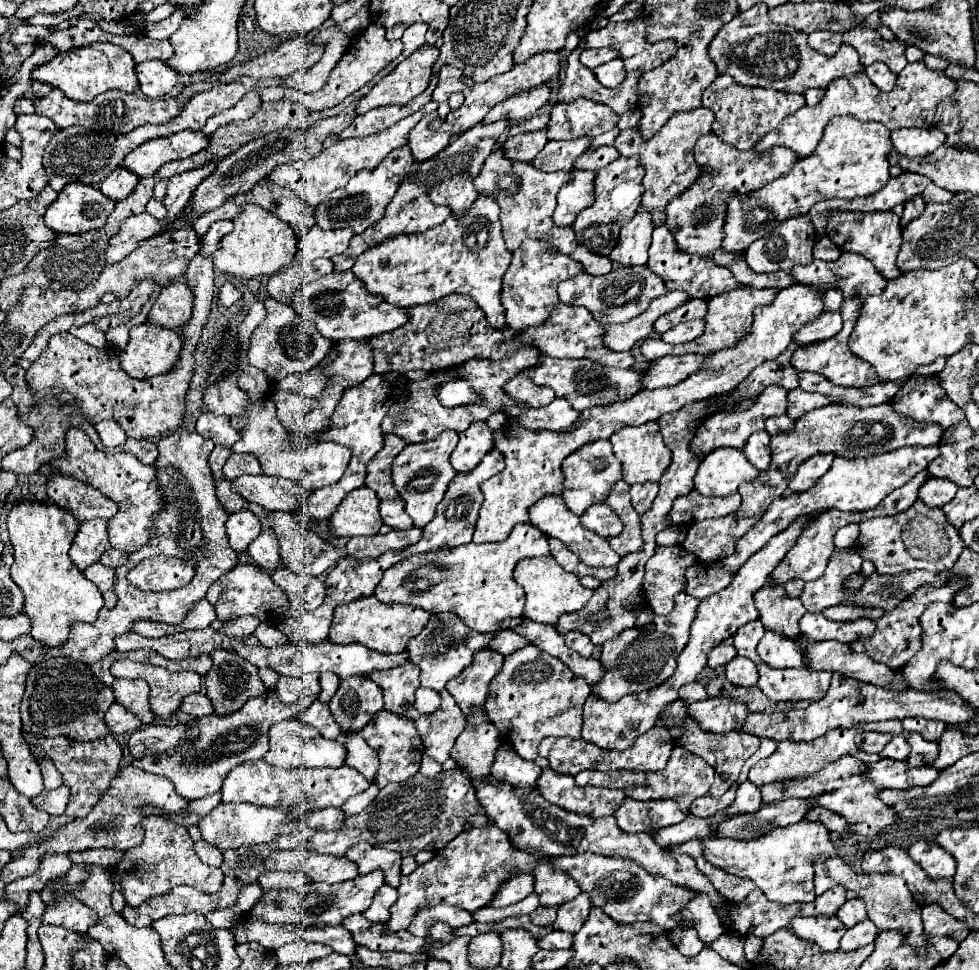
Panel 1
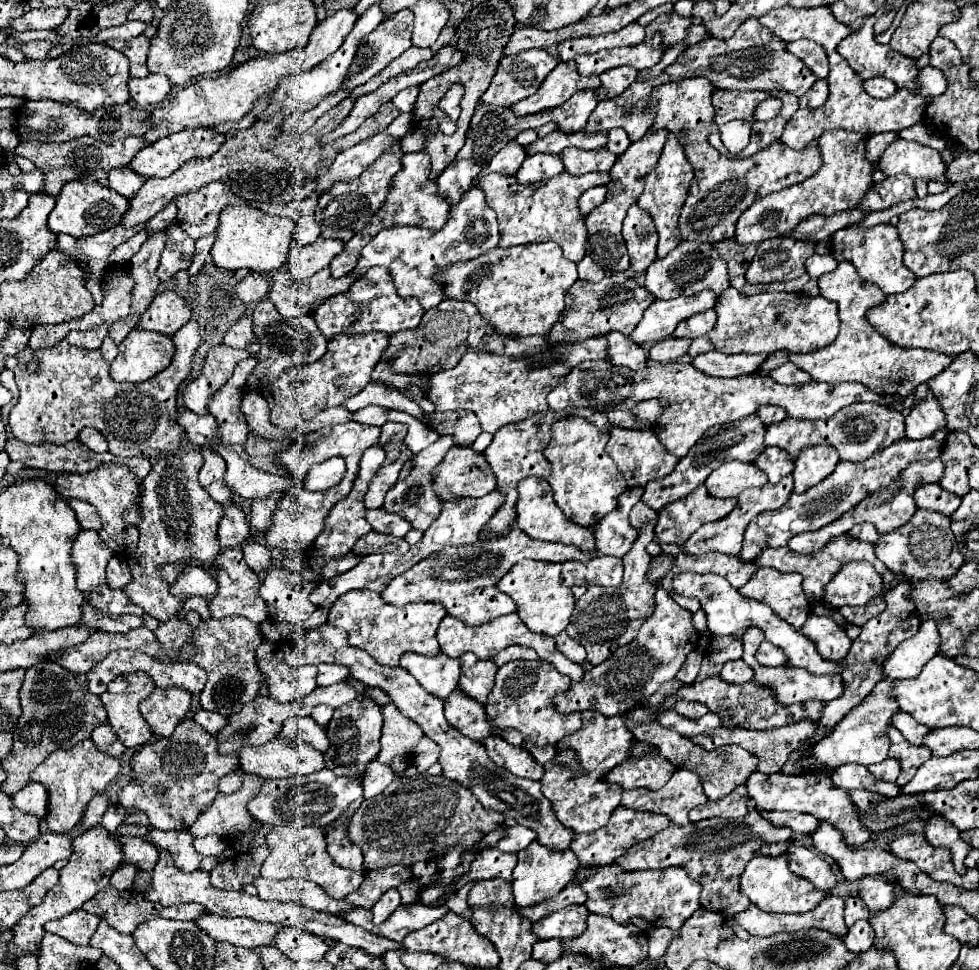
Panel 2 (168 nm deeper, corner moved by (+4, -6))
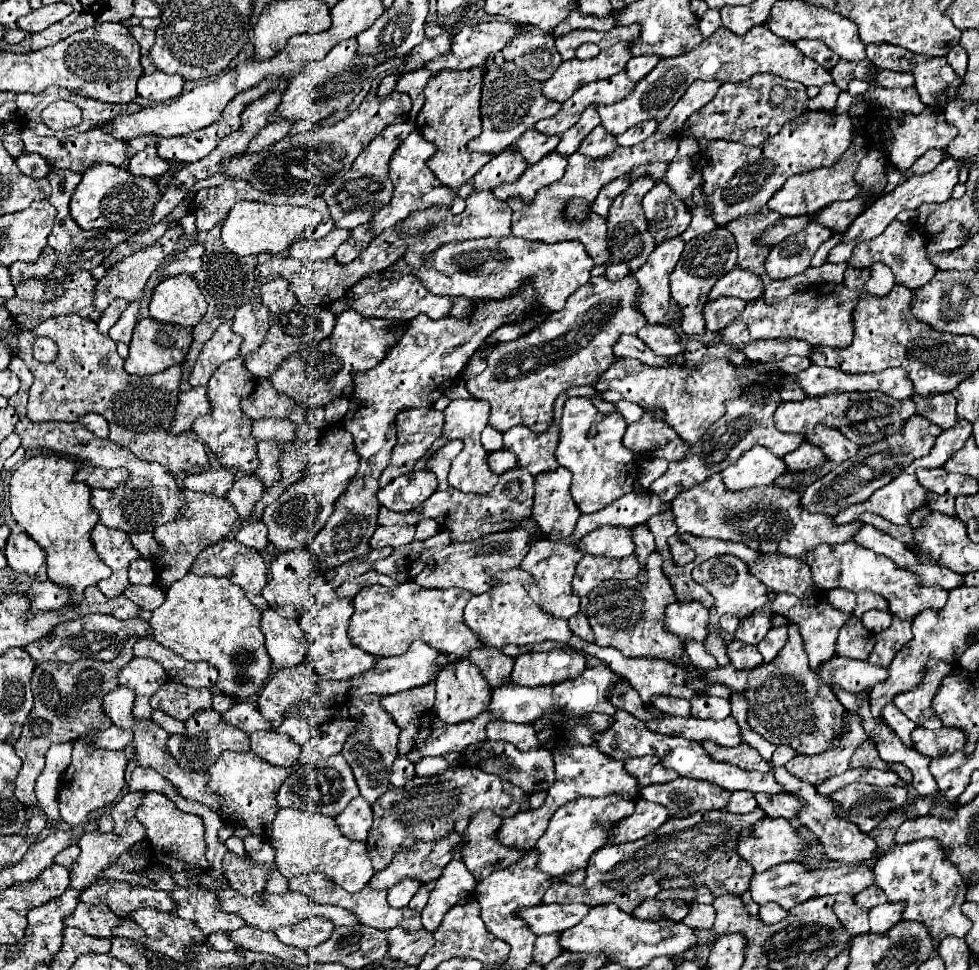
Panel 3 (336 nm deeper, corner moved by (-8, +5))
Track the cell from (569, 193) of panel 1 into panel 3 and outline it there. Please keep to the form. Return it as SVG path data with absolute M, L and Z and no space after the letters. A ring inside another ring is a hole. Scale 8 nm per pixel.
M624 177L614 179L612 183L604 185L602 191L598 193L596 201L592 203L592 211L594 211L596 215L600 215L600 217L608 217L608 209L610 209L610 205L612 205L612 201L614 201L622 191L626 191L628 185L630 185L630 183L628 183Z

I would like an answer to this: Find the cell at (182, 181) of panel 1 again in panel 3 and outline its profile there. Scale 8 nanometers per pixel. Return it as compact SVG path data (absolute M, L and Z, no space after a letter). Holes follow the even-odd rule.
M134 301L134 303L130 303L130 307L124 311L124 315L118 319L118 323L110 329L110 337L116 341L116 343L130 343L130 339L132 339L132 331L134 331L134 327L136 327L136 321L138 321L138 309L140 309L140 303L138 301Z

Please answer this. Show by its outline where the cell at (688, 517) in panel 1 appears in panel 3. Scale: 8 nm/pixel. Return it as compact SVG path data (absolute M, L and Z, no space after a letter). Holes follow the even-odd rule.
M716 473L704 483L682 491L672 501L672 513L676 517L678 533L690 533L696 537L712 537L722 541L744 543L760 553L784 553L802 559L812 547L820 543L846 543L860 529L862 523L836 525L832 515L810 513L800 505L800 493L788 487L752 487L744 491L730 491L722 475Z

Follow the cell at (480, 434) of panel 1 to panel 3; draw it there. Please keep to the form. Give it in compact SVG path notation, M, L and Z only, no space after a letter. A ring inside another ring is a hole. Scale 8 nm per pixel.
M450 441L446 447L438 449L434 455L428 457L428 465L432 467L432 471L436 471L436 475L442 475L442 479L438 479L438 487L436 487L434 495L428 501L424 501L412 513L394 513L394 511L388 511L388 509L380 507L378 525L404 525L404 523L408 523L410 517L414 517L414 521L430 517L430 519L438 521L440 527L444 527L444 529L450 531L450 541L452 543L462 543L462 541L478 541L480 537L496 531L496 527L500 527L500 531L512 529L512 527L516 527L514 519L530 517L530 513L532 513L532 501L534 501L534 477L528 475L528 471L524 471L524 469L512 469L512 471L504 473L500 477L500 483L492 491L492 495L472 495L472 493L466 495L466 493L456 491L448 483L450 465L452 465L454 457L462 451L462 447L464 445L458 443L458 441ZM512 481L520 483L520 495L514 497L514 499L506 497L506 493L504 493L506 485L512 483Z

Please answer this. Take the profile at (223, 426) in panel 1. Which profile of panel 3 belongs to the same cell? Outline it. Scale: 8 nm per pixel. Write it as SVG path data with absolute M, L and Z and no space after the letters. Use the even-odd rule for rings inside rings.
M192 387L190 391L180 393L174 421L170 425L170 433L180 435L190 431L194 419L200 415L206 415L208 411L210 411L210 403L206 395L206 387Z

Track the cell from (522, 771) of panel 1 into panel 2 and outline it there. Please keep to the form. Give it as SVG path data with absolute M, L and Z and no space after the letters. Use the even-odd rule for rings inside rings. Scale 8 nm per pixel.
M486 738L484 748L490 756L492 762L496 762L496 766L506 768L508 772L512 772L514 776L522 776L522 778L530 778L530 780L540 780L544 770L540 764L536 764L536 760L530 754L524 754L524 750L520 750L518 746L508 744L502 738Z

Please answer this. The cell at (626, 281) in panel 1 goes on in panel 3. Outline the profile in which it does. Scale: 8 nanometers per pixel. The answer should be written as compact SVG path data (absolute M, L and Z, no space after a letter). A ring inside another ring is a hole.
M628 275L628 279L620 279L620 283L608 283L608 279L604 277L590 277L590 281L584 287L580 287L568 297L564 309L548 315L548 319L542 325L538 325L534 331L530 331L528 335L516 341L500 343L500 347L496 347L496 351L492 351L492 355L488 357L486 369L480 375L468 379L466 383L468 391L476 399L484 399L490 403L492 407L490 427L494 427L500 433L516 425L526 425L534 433L548 431L554 419L552 405L556 403L556 399L572 387L580 387L580 385L594 387L600 375L614 363L612 347L618 343L620 335L636 333L646 323L644 315L640 315L632 307L634 301L636 301L636 281L632 279L632 275Z

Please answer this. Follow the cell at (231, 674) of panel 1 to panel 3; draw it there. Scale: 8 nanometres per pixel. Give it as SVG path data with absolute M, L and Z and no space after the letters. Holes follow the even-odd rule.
M186 573L180 581L170 585L170 589L166 591L166 601L158 609L152 611L152 619L150 619L152 639L156 639L164 647L176 651L186 661L208 661L210 665L214 665L220 673L216 687L224 695L230 695L238 701L248 699L254 693L258 693L264 687L266 679L270 677L272 661L266 653L264 635L258 625L260 625L260 609L246 599L246 595L244 595L244 591L240 591L240 587L236 587L228 579L200 577L200 575L192 575L192 573Z

